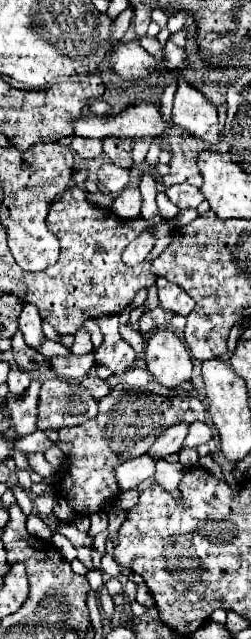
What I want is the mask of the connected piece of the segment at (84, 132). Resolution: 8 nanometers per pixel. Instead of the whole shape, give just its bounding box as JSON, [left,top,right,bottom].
[75,102,169,164]

